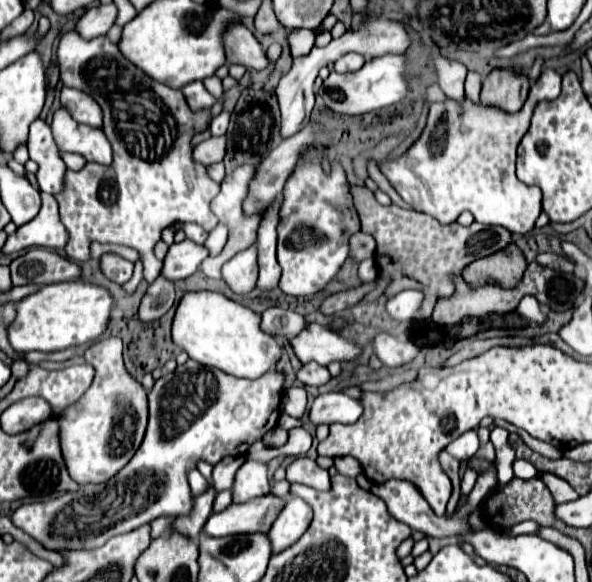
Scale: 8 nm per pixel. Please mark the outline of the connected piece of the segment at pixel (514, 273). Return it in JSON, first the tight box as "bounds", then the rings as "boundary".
{"bounds":[462,242,528,288],"boundary":[[[512,242],[504,250],[494,252],[492,256],[474,260],[468,268],[464,268],[462,278],[470,288],[478,288],[484,284],[498,284],[502,288],[514,288],[528,266],[520,248]]]}

